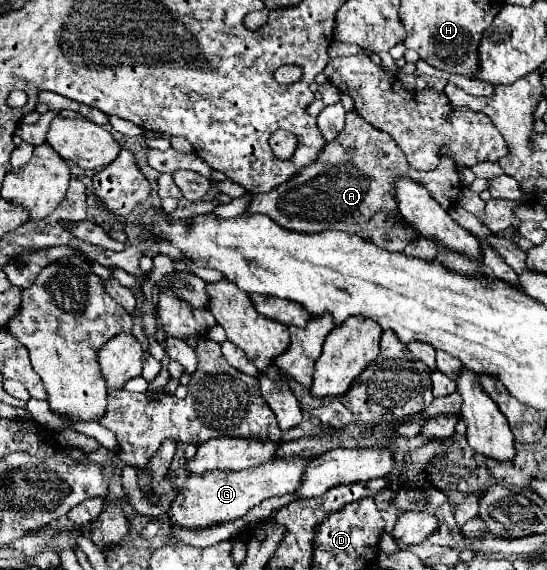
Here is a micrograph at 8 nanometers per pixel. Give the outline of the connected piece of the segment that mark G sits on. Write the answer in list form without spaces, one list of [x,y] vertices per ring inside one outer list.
[[[311,458],[271,460],[267,464],[243,470],[243,472],[205,472],[203,476],[189,476],[169,508],[169,524],[183,528],[207,528],[217,522],[231,522],[243,518],[253,506],[267,498],[295,492],[299,480]]]

